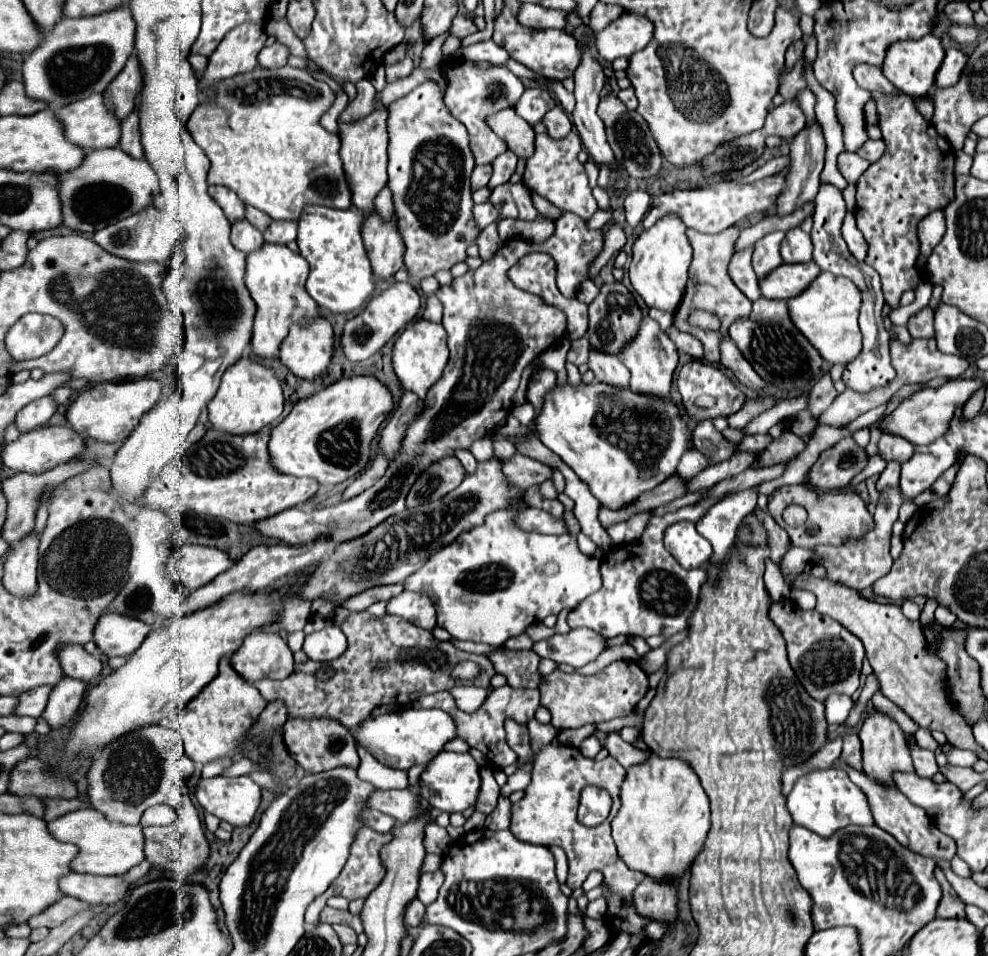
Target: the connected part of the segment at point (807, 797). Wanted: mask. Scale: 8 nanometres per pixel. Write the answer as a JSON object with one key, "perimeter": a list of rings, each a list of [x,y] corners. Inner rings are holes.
{"perimeter":[[[839,767],[813,769],[811,775],[801,775],[795,781],[791,795],[787,797],[787,809],[797,825],[807,827],[821,837],[829,837],[847,825],[873,825],[873,815],[869,811],[865,795]]]}

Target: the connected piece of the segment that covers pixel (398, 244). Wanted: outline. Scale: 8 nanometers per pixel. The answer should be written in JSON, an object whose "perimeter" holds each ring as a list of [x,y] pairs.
{"perimeter":[[[373,213],[365,219],[361,233],[373,273],[379,279],[391,279],[399,269],[403,269],[405,245],[397,231],[397,221],[383,223],[381,217]]]}

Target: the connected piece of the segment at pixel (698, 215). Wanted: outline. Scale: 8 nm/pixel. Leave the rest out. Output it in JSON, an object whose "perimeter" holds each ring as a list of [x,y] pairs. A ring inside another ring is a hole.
{"perimeter":[[[771,175],[771,177],[759,179],[759,181],[747,183],[747,185],[719,181],[715,185],[707,185],[703,189],[695,189],[695,191],[663,193],[663,195],[653,199],[651,209],[647,211],[641,225],[643,225],[643,229],[649,229],[665,213],[677,213],[683,219],[683,223],[691,229],[697,229],[701,233],[719,233],[719,231],[735,225],[739,219],[747,217],[749,213],[761,213],[765,209],[773,209],[773,203],[775,203],[777,195],[781,193],[783,183],[785,183],[785,179],[781,175],[779,177]]]}

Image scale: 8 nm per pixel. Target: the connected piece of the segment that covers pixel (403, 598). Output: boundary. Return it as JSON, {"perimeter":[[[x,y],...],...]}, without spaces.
{"perimeter":[[[405,589],[401,595],[389,599],[387,613],[405,617],[407,621],[423,629],[435,627],[435,607],[433,607],[433,601],[425,597],[425,593],[413,593]]]}

